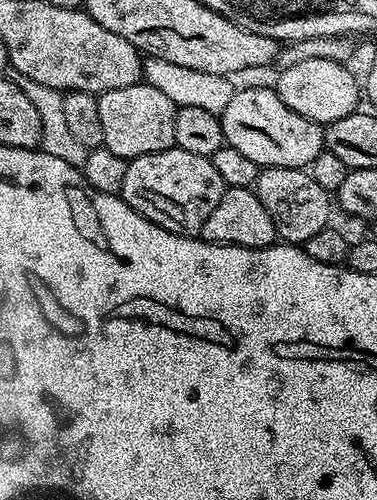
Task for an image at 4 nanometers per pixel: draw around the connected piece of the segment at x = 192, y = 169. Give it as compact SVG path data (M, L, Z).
M174 146L162 153L129 159L119 196L130 209L154 221L154 225L175 235L196 237L202 225L206 225L206 217L210 217L218 201L222 201L225 190L222 177L218 177L218 169L214 169L209 156L186 153L186 149Z

